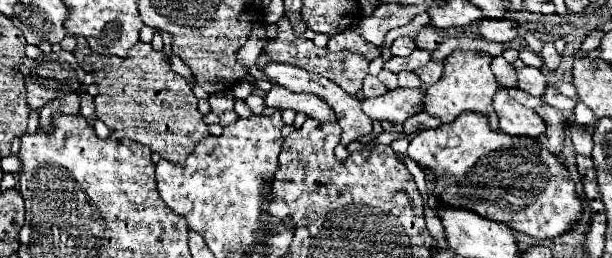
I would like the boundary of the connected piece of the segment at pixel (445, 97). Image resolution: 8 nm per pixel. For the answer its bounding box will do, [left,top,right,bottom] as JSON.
[424,50,500,130]

